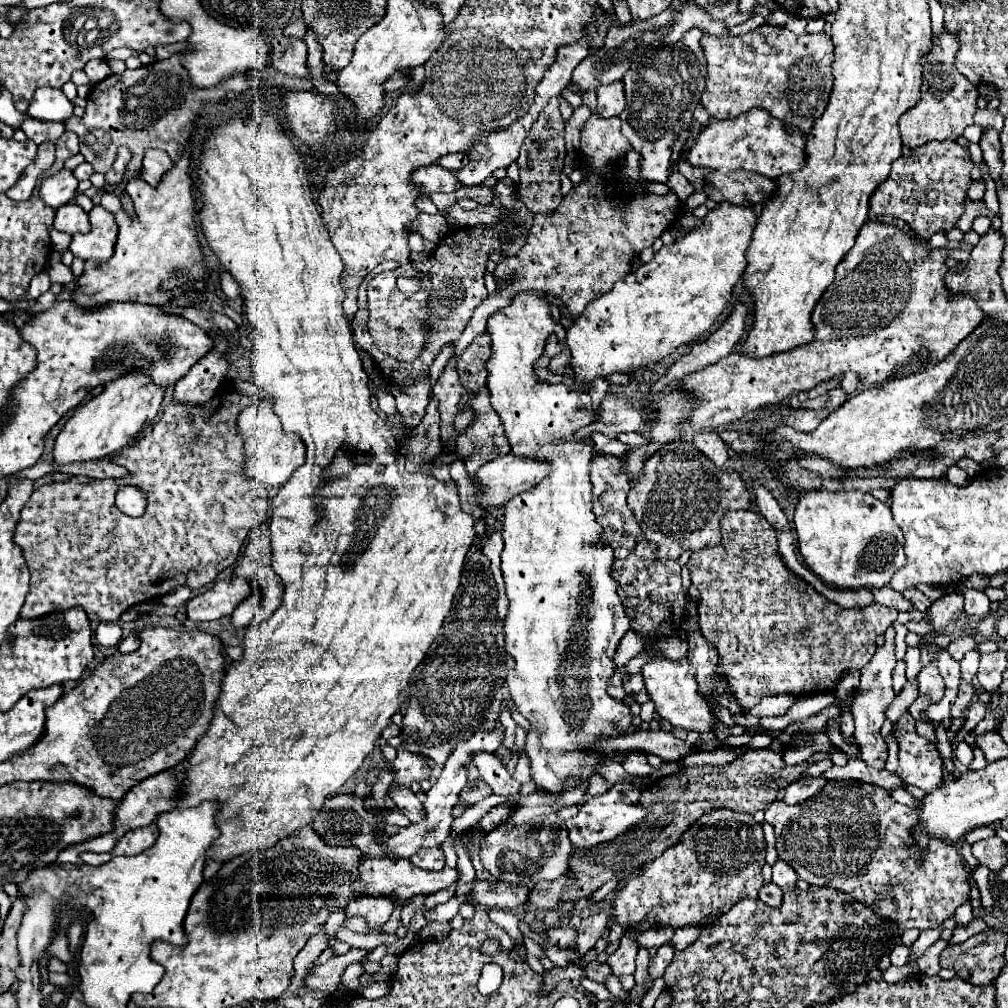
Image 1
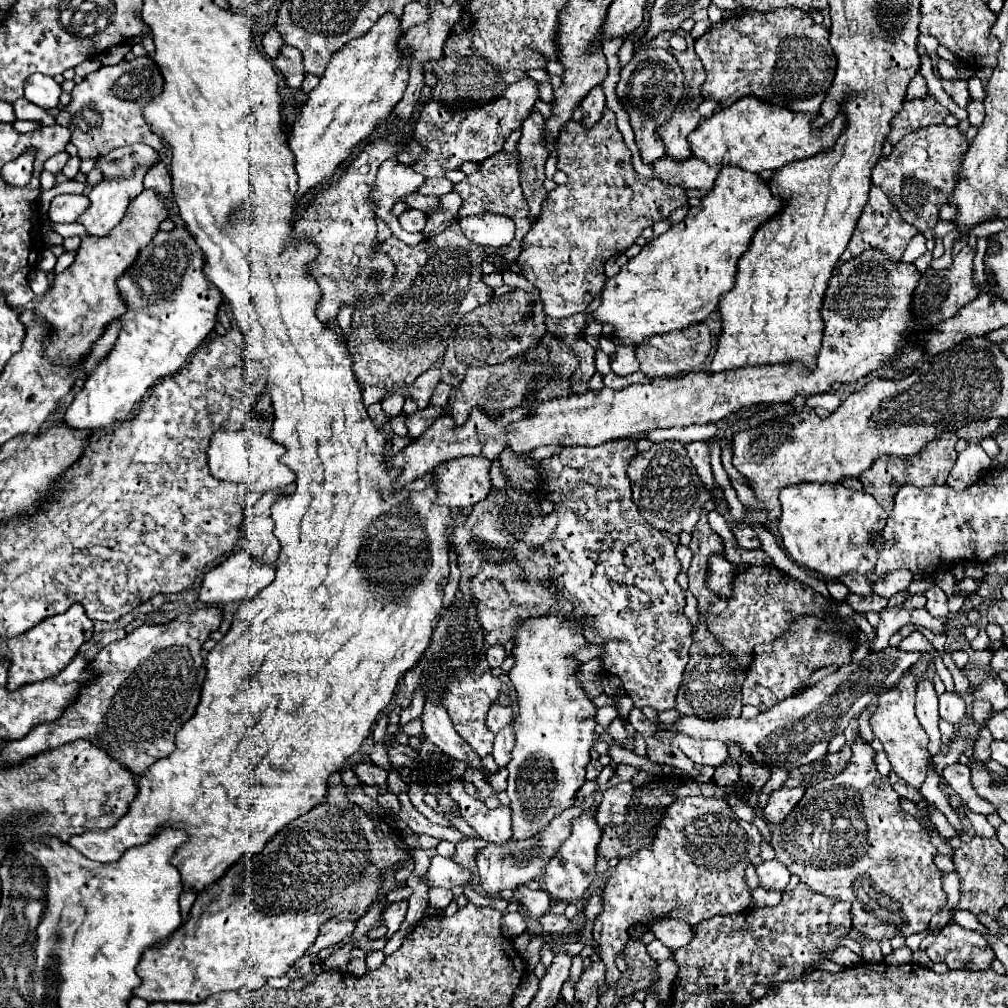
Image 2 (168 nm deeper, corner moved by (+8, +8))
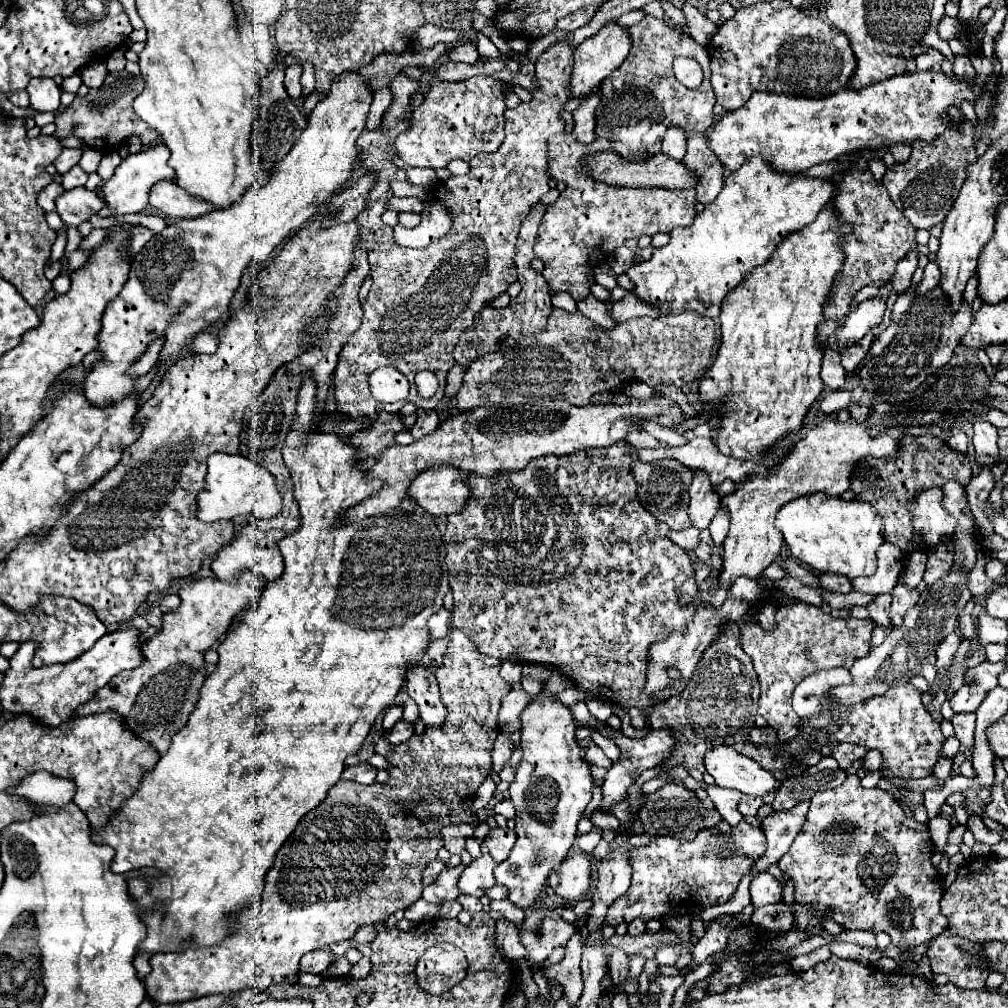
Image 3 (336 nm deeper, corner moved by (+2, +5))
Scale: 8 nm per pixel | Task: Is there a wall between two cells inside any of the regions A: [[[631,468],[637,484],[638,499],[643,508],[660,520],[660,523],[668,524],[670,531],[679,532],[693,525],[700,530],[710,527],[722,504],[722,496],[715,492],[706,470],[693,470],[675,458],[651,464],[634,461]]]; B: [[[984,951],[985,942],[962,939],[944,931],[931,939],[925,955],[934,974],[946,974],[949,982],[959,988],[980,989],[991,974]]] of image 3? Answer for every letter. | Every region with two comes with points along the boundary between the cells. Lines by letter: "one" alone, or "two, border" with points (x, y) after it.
A: two, border (694, 470), (687, 490), (688, 504), (686, 511), (693, 524)
B: one

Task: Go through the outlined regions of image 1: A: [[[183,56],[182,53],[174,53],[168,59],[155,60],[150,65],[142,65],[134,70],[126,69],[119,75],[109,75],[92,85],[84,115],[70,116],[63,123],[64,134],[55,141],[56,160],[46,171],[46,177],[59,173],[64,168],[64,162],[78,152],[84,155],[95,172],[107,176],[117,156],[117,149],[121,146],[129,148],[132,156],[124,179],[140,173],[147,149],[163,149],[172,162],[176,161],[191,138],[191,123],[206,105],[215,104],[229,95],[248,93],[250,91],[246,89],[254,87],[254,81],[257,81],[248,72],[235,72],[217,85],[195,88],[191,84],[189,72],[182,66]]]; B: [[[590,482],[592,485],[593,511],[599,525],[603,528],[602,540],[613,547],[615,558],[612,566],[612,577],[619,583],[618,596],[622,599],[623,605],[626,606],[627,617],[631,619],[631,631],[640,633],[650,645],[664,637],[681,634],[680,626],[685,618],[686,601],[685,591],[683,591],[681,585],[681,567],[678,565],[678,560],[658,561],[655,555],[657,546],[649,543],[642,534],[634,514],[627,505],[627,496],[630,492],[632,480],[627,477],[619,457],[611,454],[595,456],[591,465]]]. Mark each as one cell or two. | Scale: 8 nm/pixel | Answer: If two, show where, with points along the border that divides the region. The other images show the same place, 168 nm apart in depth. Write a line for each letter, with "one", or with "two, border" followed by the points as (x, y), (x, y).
A: two, border (65, 130), (70, 130), (77, 137), (79, 151)
B: one

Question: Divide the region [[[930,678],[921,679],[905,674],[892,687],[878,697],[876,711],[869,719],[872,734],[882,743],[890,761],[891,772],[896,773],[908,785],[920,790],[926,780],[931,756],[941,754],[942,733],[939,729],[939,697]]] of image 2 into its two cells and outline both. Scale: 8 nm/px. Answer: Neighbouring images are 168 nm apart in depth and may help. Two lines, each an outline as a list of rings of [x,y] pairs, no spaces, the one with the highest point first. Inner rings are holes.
[[[905,674],[898,680],[896,686],[882,693],[874,704],[876,711],[870,716],[869,725],[874,737],[882,743],[883,751],[886,752],[888,761],[890,761],[891,772],[896,773],[908,785],[920,790],[931,765],[931,754],[927,748],[928,734],[915,712],[919,680],[911,674]]]
[[[922,677],[918,682],[915,712],[918,720],[928,734],[928,752],[933,755],[941,754],[942,733],[939,729],[939,697],[934,691],[930,678]]]

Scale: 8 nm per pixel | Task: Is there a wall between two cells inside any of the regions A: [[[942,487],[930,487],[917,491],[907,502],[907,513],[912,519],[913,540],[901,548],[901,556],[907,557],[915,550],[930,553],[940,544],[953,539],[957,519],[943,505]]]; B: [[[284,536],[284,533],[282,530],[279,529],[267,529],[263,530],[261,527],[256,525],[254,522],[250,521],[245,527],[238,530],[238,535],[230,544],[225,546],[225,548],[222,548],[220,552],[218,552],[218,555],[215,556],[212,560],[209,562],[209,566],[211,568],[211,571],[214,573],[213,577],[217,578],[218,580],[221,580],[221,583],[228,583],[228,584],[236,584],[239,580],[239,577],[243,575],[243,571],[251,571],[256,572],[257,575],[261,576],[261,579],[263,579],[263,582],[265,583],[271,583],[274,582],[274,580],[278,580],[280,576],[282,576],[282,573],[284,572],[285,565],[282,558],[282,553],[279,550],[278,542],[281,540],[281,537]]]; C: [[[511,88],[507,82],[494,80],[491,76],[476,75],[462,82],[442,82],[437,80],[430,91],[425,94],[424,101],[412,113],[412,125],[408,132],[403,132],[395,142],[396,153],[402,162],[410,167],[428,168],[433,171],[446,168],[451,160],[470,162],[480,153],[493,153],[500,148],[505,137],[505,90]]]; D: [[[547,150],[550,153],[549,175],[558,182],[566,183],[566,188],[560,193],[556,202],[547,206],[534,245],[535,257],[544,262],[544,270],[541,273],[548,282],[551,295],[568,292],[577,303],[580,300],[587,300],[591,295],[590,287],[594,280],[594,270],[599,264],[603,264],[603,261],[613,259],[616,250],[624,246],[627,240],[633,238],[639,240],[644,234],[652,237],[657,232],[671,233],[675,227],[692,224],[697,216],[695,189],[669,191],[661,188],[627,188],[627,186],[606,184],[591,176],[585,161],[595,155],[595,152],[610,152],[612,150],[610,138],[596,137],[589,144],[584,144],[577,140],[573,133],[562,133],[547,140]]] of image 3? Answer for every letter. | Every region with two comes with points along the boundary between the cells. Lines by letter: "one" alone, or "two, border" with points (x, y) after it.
A: one
B: one
C: one
D: one

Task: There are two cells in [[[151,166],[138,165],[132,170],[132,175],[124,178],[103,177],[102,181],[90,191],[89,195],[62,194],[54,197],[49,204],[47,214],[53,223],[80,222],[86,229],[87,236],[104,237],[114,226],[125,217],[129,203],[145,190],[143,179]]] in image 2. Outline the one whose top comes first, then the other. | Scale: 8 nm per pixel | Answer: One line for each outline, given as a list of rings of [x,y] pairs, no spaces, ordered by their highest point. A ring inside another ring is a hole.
[[[138,165],[129,177],[103,177],[94,186],[88,195],[90,206],[77,220],[87,236],[104,237],[120,223],[130,201],[145,190],[143,179],[149,169],[151,166]]]
[[[62,194],[54,197],[47,214],[53,223],[74,223],[88,209],[88,196],[82,194]]]

